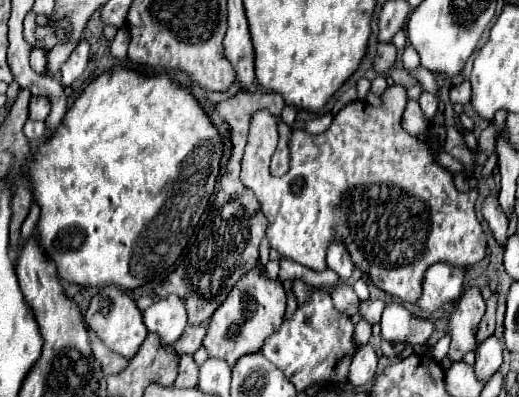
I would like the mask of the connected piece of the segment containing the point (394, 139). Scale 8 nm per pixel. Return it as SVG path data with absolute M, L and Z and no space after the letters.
M390 86L382 100L384 104L378 108L368 106L368 114L364 102L360 100L346 104L334 116L330 128L318 136L294 130L288 142L290 170L282 178L274 178L270 174L270 156L276 150L278 140L276 120L266 110L254 112L254 118L250 118L252 134L248 134L240 178L250 190L254 190L262 212L268 218L266 238L270 248L302 266L324 270L330 242L342 242L350 252L354 266L366 272L374 286L400 298L404 304L414 304L422 294L422 276L432 264L448 262L472 268L484 258L486 236L474 212L478 192L458 192L452 174L436 160L438 148L428 140L410 136L402 130L402 90L392 90Z

